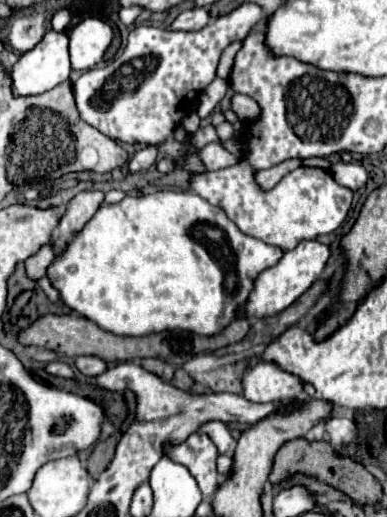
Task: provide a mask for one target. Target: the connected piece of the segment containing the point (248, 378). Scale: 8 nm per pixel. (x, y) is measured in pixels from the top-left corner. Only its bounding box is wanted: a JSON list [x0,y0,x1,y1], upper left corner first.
[243,359,303,403]

